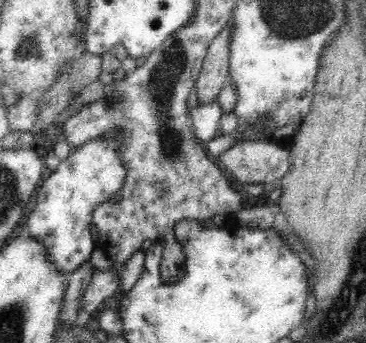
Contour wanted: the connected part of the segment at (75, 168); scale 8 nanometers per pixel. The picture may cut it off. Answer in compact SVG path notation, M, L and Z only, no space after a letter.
M100 135L74 149L70 157L61 161L51 175L42 183L36 202L33 203L26 229L30 237L47 247L47 253L57 269L70 275L92 253L91 230L95 209L120 193L127 178L127 169L120 158L124 149L123 137Z

